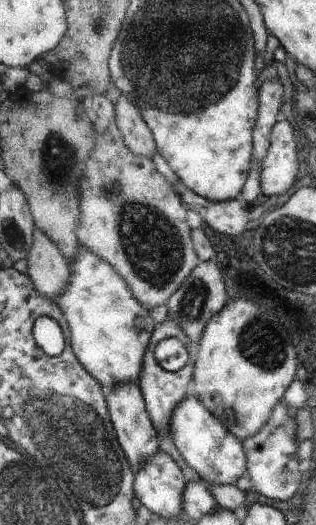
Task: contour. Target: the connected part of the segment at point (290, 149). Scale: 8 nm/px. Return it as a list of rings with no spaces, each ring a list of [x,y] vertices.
[[[275,122],[269,134],[268,150],[262,158],[259,186],[263,196],[284,194],[296,176],[296,144],[292,126],[288,122]]]

